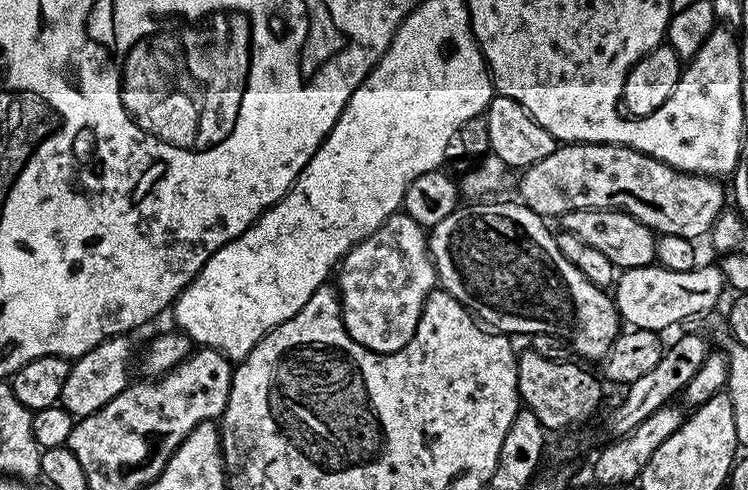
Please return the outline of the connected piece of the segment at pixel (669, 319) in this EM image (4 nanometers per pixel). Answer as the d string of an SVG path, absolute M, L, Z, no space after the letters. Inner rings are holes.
M651 263L641 268L625 268L614 281L614 299L621 321L633 328L658 333L663 333L671 324L680 324L691 316L710 311L724 290L725 278L716 266L697 266L688 272L675 272Z

